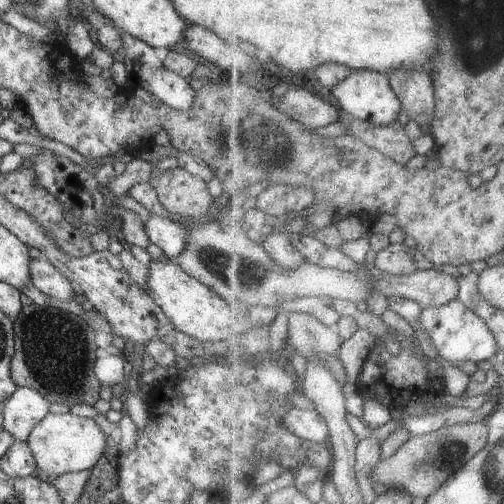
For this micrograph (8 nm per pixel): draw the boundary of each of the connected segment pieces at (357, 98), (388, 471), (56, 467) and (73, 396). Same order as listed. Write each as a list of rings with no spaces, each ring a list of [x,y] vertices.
[[[354,69],[346,80],[339,82],[332,89],[332,92],[342,108],[346,109],[351,116],[356,119],[371,120],[379,125],[393,123],[405,108],[401,97],[394,90],[391,78],[386,73],[374,69]]]
[[[486,419],[444,427],[425,435],[411,435],[395,454],[378,465],[373,478],[375,484],[384,481],[388,488],[406,489],[415,497],[428,500],[456,471],[489,446],[490,435]]]
[[[67,410],[67,413],[49,412],[27,436],[26,442],[37,464],[38,474],[44,477],[66,473],[77,473],[93,469],[104,453],[110,437],[106,434],[99,419],[79,417]]]
[[[50,305],[24,306],[22,312],[12,318],[14,322],[15,351],[10,361],[12,380],[17,387],[30,387],[37,390],[46,398],[53,408],[70,408],[74,404],[90,404],[93,406],[100,400],[101,382],[94,372],[94,365],[100,349],[96,346],[96,334],[94,328],[88,325],[84,317],[59,309]]]

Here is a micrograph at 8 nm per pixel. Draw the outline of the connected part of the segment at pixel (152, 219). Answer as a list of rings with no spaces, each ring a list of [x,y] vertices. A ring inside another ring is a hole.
[[[152,214],[143,223],[149,241],[162,250],[166,261],[172,261],[184,251],[187,232],[180,224]]]

